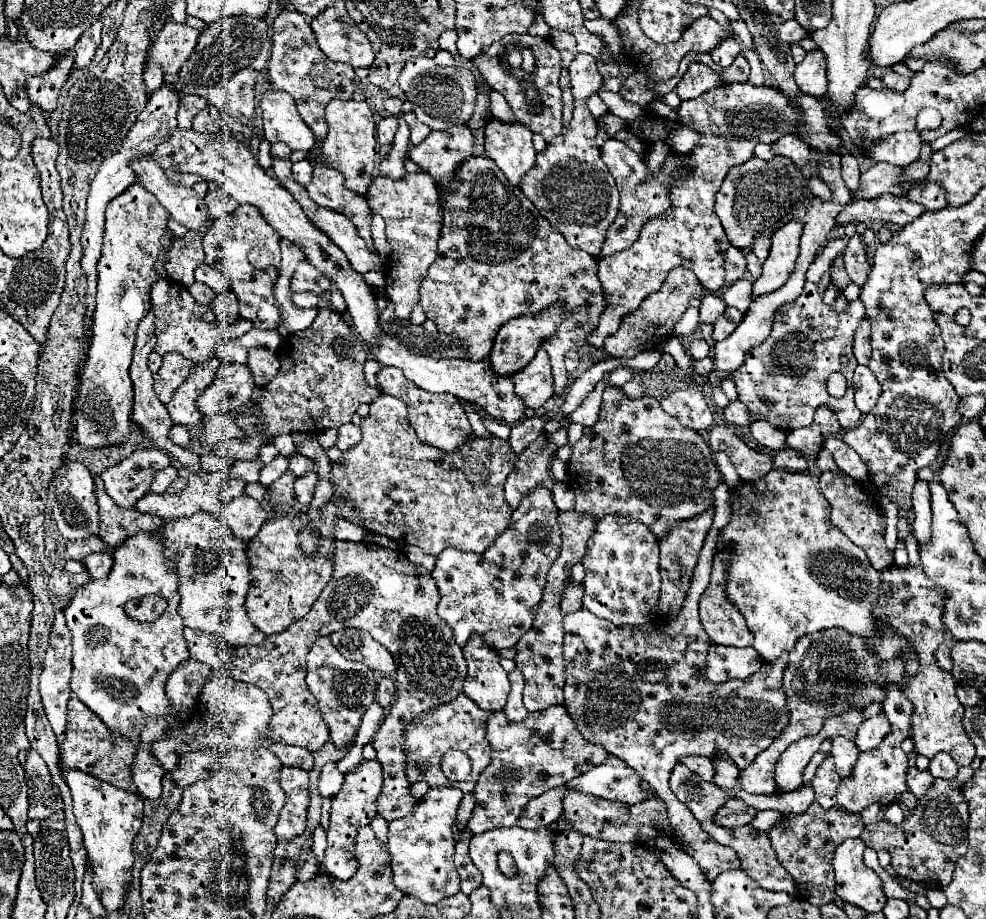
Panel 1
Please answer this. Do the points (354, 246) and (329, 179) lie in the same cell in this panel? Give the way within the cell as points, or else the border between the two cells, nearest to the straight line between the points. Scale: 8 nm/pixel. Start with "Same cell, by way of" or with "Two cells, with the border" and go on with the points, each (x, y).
Two cells, with the border (306, 188), (314, 203), (317, 203), (320, 207), (333, 209), (338, 213), (346, 215), (356, 226), (360, 237), (364, 239), (368, 249), (375, 252)

